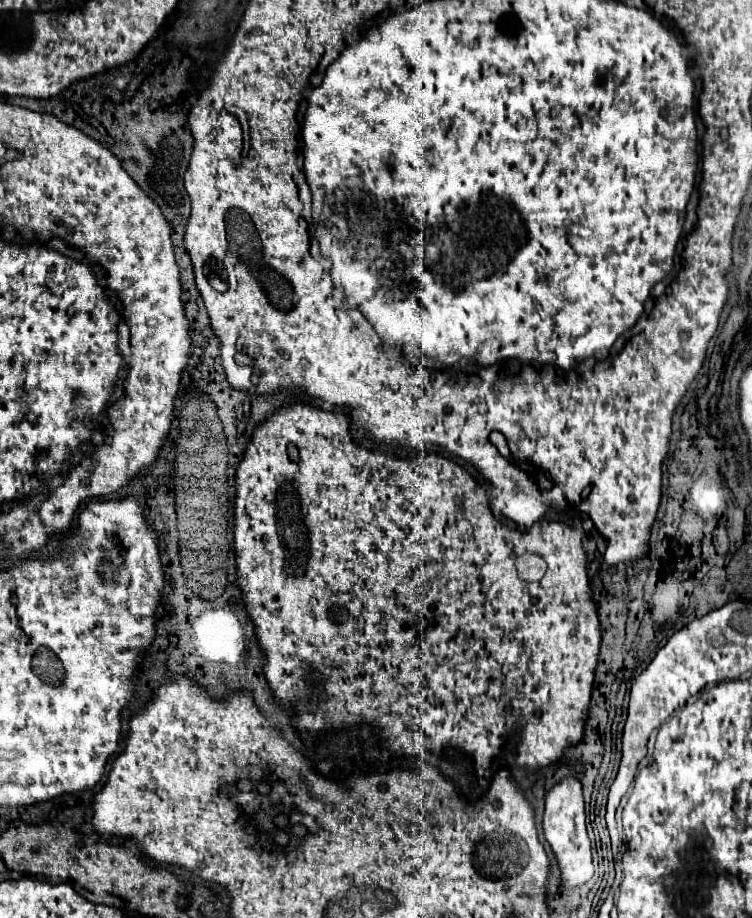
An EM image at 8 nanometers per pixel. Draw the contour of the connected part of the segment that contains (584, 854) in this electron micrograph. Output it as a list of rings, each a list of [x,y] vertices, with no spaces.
[[[568,775],[560,779],[548,793],[546,793],[546,809],[544,809],[544,837],[550,843],[558,865],[562,869],[562,883],[566,887],[578,887],[586,883],[592,873],[592,843],[586,833],[584,825],[584,799],[582,799],[582,785],[576,777]]]

